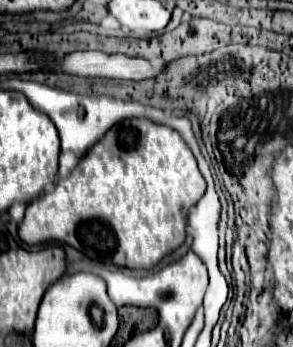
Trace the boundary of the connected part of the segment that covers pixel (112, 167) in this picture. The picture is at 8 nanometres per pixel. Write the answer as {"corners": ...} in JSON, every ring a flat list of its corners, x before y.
{"corners":[[132,118,116,124,96,146,92,146,72,174,58,180,50,194,28,204,26,216,18,226,18,236,26,244,58,240,92,256,92,260,112,262,130,270,148,270,184,244,186,214,204,192,206,180,182,136,168,126,144,118]]}

